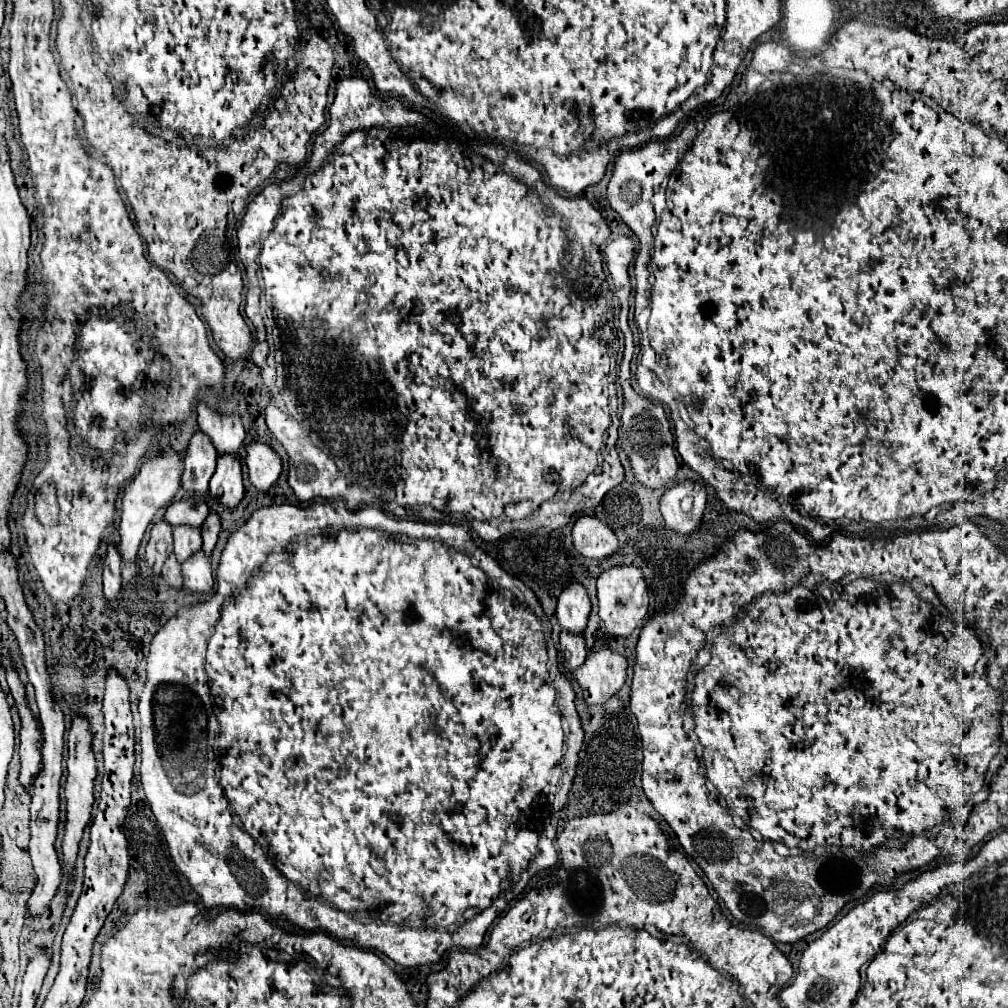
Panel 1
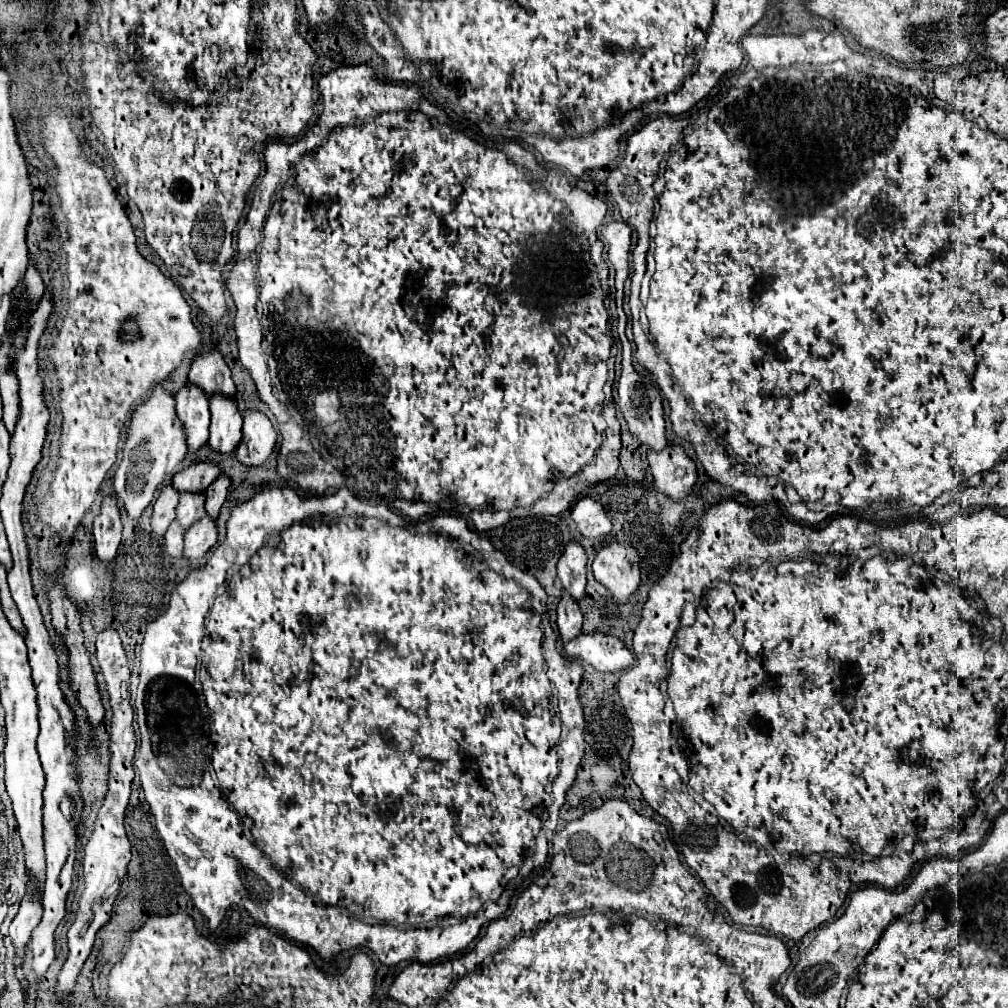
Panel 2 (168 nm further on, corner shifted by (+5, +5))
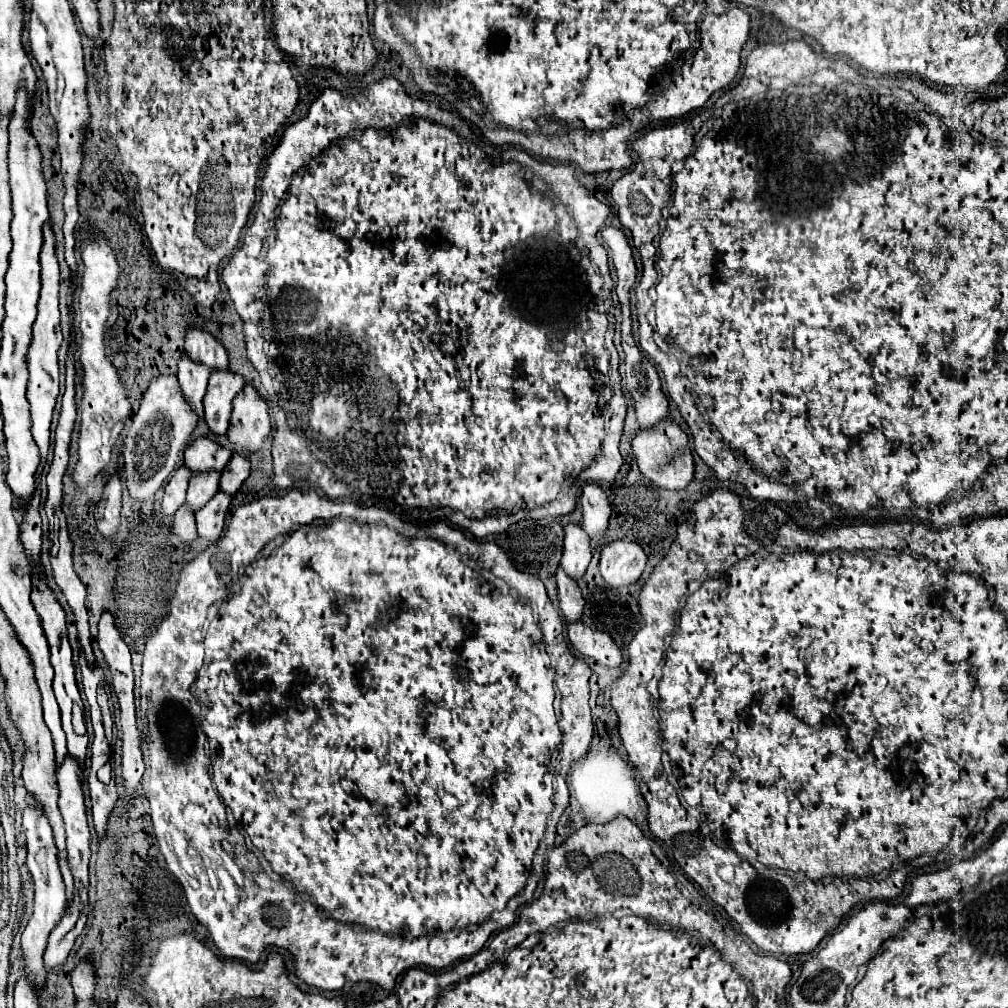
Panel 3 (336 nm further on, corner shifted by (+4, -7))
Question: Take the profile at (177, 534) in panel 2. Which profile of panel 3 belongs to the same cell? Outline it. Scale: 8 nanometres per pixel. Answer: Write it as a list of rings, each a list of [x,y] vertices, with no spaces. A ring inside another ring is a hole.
[[[179,507],[179,511],[175,513],[175,521],[173,521],[173,531],[175,535],[183,541],[183,543],[191,543],[197,539],[195,533],[195,515],[187,513],[187,507]]]

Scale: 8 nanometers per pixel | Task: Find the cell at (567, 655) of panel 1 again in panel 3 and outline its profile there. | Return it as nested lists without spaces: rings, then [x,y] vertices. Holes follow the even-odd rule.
[[[557,569],[557,597],[559,597],[559,607],[561,607],[561,613],[563,613],[563,619],[567,623],[581,621],[585,601],[581,597],[577,583],[567,579],[561,569]]]

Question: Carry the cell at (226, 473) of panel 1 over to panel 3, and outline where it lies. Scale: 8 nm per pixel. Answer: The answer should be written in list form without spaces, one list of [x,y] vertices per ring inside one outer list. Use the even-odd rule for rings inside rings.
[[[211,373],[207,397],[203,399],[205,405],[205,421],[209,425],[209,433],[213,437],[225,437],[231,427],[231,411],[233,399],[243,389],[243,379],[235,373]]]

